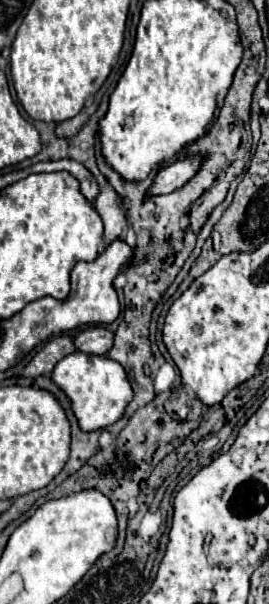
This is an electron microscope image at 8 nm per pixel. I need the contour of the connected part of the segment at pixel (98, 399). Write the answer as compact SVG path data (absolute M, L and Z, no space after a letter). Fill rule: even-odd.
M85 352L67 354L55 366L51 378L71 398L73 412L79 420L81 430L85 430L85 432L103 430L103 428L115 424L123 416L127 404L133 398L133 390L127 380L125 368L117 360L111 360L107 356L85 354Z

